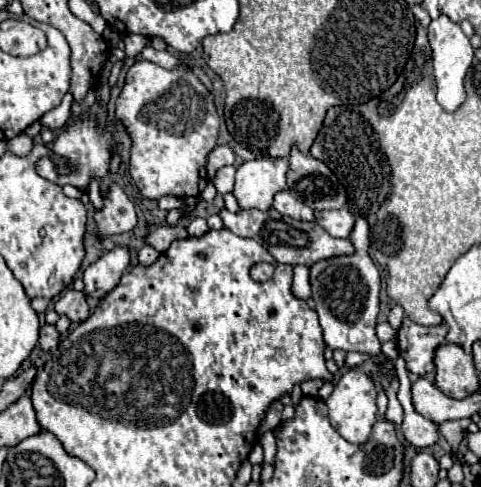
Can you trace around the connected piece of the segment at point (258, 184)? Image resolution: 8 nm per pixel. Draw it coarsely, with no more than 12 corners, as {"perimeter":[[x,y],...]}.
{"perimeter":[[287,159],[237,167],[241,209],[267,211],[287,189]]}

